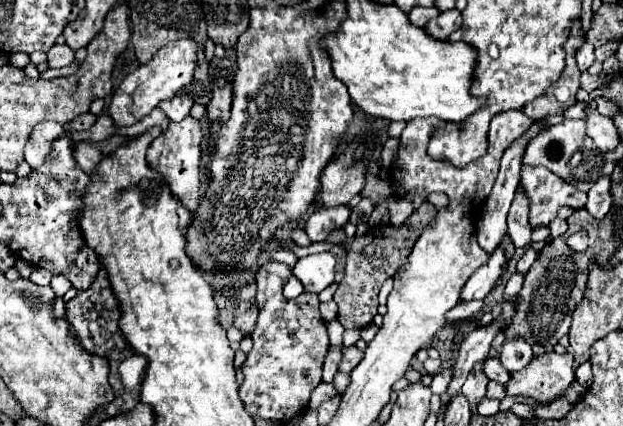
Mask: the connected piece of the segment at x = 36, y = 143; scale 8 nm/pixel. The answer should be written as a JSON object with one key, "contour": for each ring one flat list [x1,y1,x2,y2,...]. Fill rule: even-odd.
{"contour":[[41,121,39,125,35,125,35,129,31,131,31,137,23,149,23,157,29,163,29,167,35,169,45,161,47,153,51,151,51,143,59,137,61,131,63,131,63,127,55,121]]}

